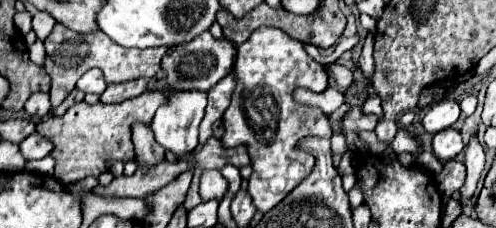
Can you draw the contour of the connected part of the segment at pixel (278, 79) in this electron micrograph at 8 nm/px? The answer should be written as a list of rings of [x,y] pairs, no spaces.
[[[261,26],[237,48],[235,60],[237,88],[231,104],[223,114],[225,134],[223,146],[245,144],[253,160],[253,174],[249,178],[249,194],[259,212],[269,212],[277,206],[299,182],[303,182],[313,166],[315,158],[309,152],[299,150],[299,140],[305,136],[330,139],[333,128],[329,118],[319,108],[307,108],[293,100],[297,86],[323,92],[329,86],[329,78],[319,62],[315,62],[295,38],[289,38],[279,28]]]

